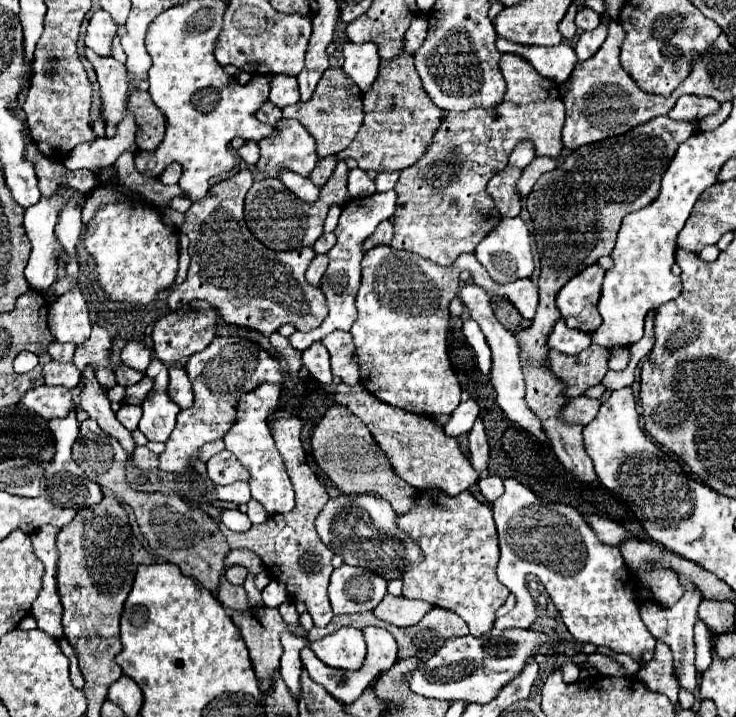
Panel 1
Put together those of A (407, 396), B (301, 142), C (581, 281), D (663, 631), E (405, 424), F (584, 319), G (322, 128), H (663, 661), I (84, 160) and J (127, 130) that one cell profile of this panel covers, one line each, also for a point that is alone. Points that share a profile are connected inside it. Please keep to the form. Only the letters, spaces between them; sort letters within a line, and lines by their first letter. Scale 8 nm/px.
A
B
C F
D
E
G
H
I J

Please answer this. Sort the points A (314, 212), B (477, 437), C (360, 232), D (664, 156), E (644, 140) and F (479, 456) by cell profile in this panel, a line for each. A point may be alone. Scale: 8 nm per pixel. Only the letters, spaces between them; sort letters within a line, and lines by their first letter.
A
B F
C
D E

